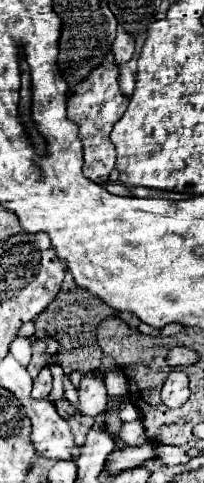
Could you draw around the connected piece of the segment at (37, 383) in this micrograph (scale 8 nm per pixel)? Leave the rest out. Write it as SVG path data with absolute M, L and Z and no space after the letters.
M44 368L36 378L34 378L34 388L32 388L32 396L34 398L48 398L52 390L52 374L48 368Z

